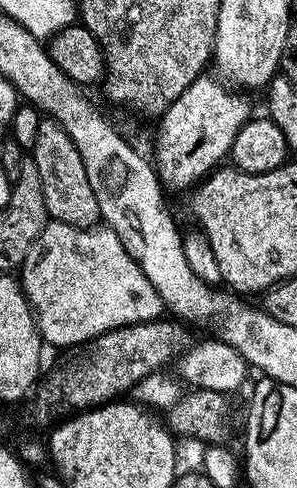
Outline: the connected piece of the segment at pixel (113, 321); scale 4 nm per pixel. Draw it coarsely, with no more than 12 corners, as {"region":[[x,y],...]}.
{"region":[[47,222],[20,282],[42,342],[157,319],[105,225]]}

